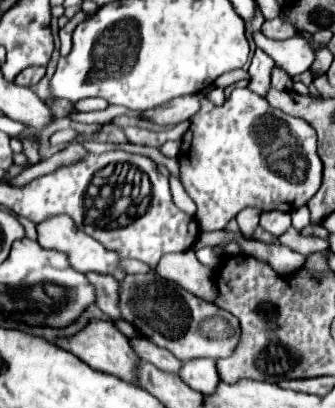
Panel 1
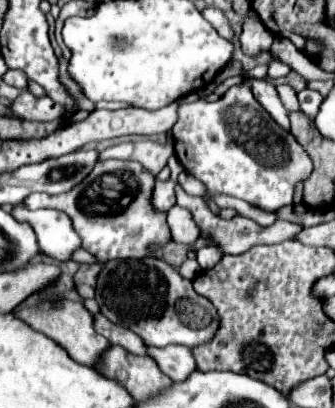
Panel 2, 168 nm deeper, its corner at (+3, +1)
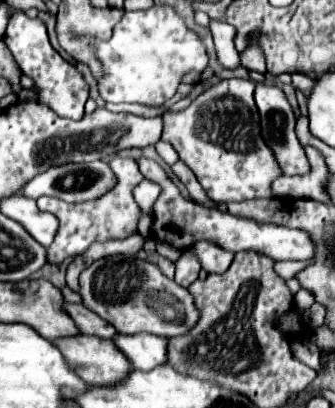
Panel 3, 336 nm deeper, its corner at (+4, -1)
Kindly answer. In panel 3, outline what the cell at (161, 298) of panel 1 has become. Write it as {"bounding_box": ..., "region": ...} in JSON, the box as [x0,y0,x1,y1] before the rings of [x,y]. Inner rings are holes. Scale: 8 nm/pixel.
{"bounding_box":[80,255,198,337],"region":[[[110,255],[90,263],[80,273],[80,297],[82,305],[92,309],[104,321],[108,321],[118,333],[154,333],[160,337],[174,337],[190,331],[198,319],[192,295],[164,277],[162,271],[140,257]]]}

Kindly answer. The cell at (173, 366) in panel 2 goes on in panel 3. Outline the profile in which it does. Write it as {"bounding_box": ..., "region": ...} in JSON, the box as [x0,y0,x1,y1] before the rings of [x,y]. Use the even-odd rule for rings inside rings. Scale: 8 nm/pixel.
{"bounding_box":[114,333,166,371],"region":[[[134,333],[134,335],[114,335],[114,345],[122,349],[126,359],[134,369],[150,371],[158,363],[166,363],[166,339],[150,333]]]}

